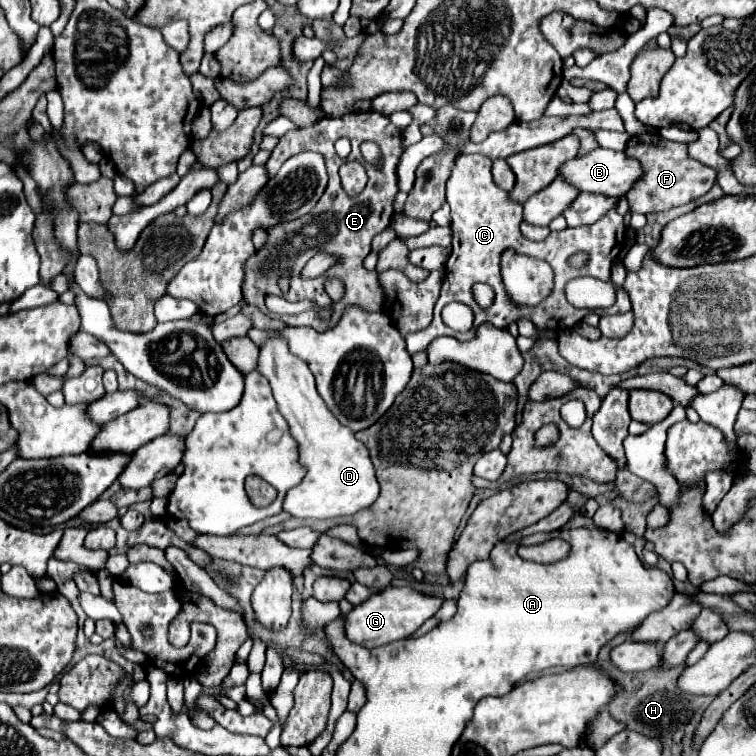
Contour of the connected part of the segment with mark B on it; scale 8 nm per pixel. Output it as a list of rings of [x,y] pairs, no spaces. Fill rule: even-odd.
[[[593,149],[585,155],[577,155],[575,159],[569,159],[567,163],[563,163],[563,167],[559,169],[559,175],[563,179],[567,179],[567,183],[575,185],[577,191],[585,191],[585,193],[599,193],[599,195],[607,195],[607,197],[619,197],[623,193],[629,191],[629,187],[641,179],[643,171],[639,161],[627,157],[625,153],[617,153],[611,149]]]

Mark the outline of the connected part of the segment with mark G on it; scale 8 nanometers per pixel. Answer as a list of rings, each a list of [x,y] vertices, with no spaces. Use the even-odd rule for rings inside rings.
[[[387,587],[383,593],[373,593],[367,601],[359,603],[345,615],[345,635],[353,643],[363,647],[379,647],[399,639],[407,639],[415,629],[419,629],[429,617],[441,607],[441,599],[421,595],[409,587]]]

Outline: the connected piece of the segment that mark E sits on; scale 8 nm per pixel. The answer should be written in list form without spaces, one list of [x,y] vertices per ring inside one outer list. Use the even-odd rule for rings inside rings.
[[[351,111],[351,113],[341,115],[337,119],[339,119],[339,123],[333,117],[323,117],[319,123],[315,123],[315,127],[293,129],[279,139],[277,147],[273,149],[273,153],[265,165],[269,179],[273,179],[277,175],[283,161],[287,161],[293,153],[317,151],[327,161],[329,185],[309,215],[305,215],[303,219],[295,219],[291,223],[281,223],[279,227],[271,227],[271,231],[267,231],[265,245],[261,249],[257,249],[255,255],[251,255],[251,259],[247,259],[247,263],[243,265],[243,273],[245,273],[243,299],[247,305],[253,305],[259,311],[263,311],[265,315],[273,317],[275,313],[271,313],[265,305],[267,295],[279,295],[279,297],[285,297],[289,301],[295,301],[295,299],[299,299],[299,293],[301,293],[301,299],[309,299],[309,301],[313,299],[315,307],[311,311],[299,313],[299,315],[275,315],[275,317],[287,325],[311,325],[317,331],[325,331],[327,325],[333,327],[337,323],[337,317],[343,317],[343,311],[347,307],[363,307],[365,311],[379,311],[383,305],[383,291],[381,291],[381,285],[377,281],[377,271],[365,271],[361,263],[363,263],[365,255],[371,251],[371,239],[377,233],[381,233],[385,227],[389,227],[389,223],[391,223],[393,199],[397,195],[395,165],[403,153],[403,149],[401,149],[403,131],[395,129],[385,115],[381,115],[377,111],[369,111],[369,113]],[[343,135],[349,135],[351,147],[353,147],[351,153],[359,155],[357,159],[367,169],[367,175],[369,175],[367,187],[355,199],[351,199],[343,193],[343,189],[339,185],[339,175],[337,175],[337,169],[341,167],[343,159],[335,153],[333,143]],[[363,141],[373,141],[379,145],[379,149],[381,149],[381,165],[379,167],[375,167],[363,159],[363,155],[359,151],[359,145]],[[317,253],[329,253],[329,255],[337,257],[337,263],[333,267],[329,267],[329,271],[323,277],[317,277],[313,281],[303,281],[301,269]],[[283,273],[291,275],[289,277],[289,289],[291,291],[287,291],[287,293],[283,293],[279,289],[279,279]],[[327,275],[329,275],[329,279],[333,279],[333,277],[341,279],[345,285],[345,297],[341,297],[337,303],[333,303],[325,291]],[[327,305],[333,305],[335,313],[333,313],[333,319],[329,323],[321,323],[321,321],[317,321],[317,309],[327,307]]]

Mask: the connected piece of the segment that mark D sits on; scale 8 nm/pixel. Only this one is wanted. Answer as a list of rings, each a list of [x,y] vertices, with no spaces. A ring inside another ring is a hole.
[[[269,339],[261,345],[259,367],[273,389],[279,413],[289,423],[291,437],[299,445],[299,463],[307,469],[303,481],[287,491],[283,511],[297,519],[333,519],[347,517],[369,507],[379,495],[379,483],[367,447],[355,439],[355,433],[341,425],[323,403],[315,389],[309,367],[295,357],[283,339]]]

